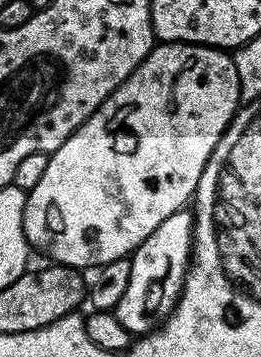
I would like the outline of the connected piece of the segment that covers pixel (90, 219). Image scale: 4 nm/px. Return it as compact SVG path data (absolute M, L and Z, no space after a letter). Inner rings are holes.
M170 42L167 44L153 45L142 60L142 64L130 75L122 85L117 88L103 104L88 117L79 128L60 145L52 151L46 170L42 176L38 176L38 184L27 191L24 199L24 235L28 237L29 247L41 250L44 254L49 254L53 263L73 268L95 268L105 266L110 260L118 260L131 255L133 250L166 220L174 212L185 209L193 201L196 193L196 185L218 144L218 140L224 135L225 128L230 124L230 120L238 107L241 105L240 97L240 71L237 63L227 58L225 51L211 46L198 46L190 42Z

